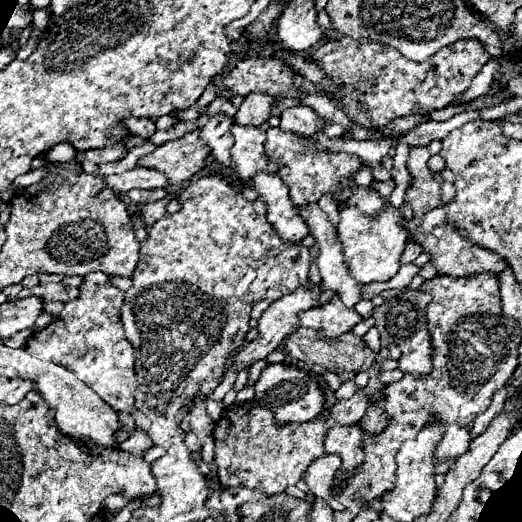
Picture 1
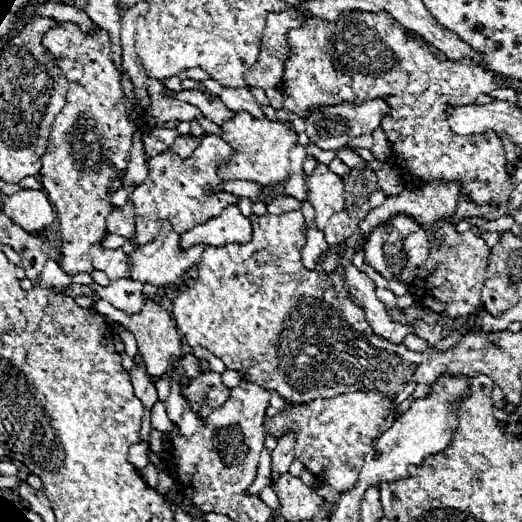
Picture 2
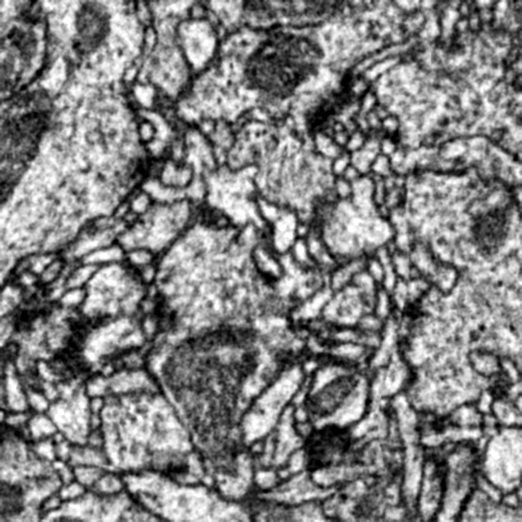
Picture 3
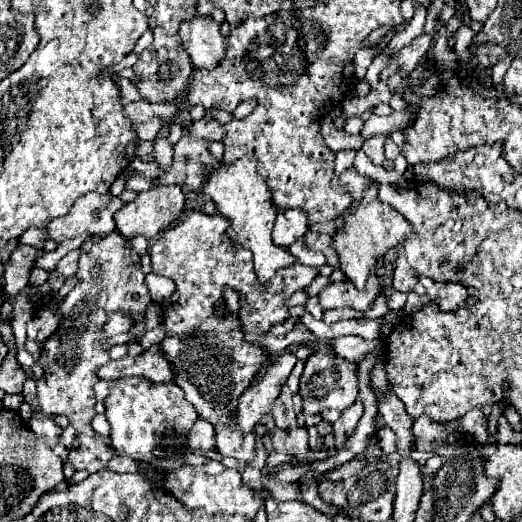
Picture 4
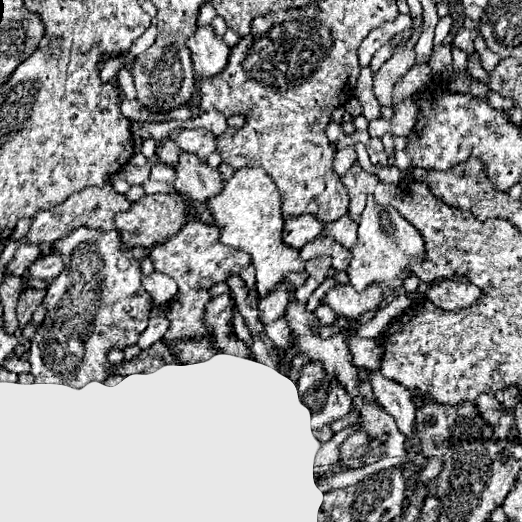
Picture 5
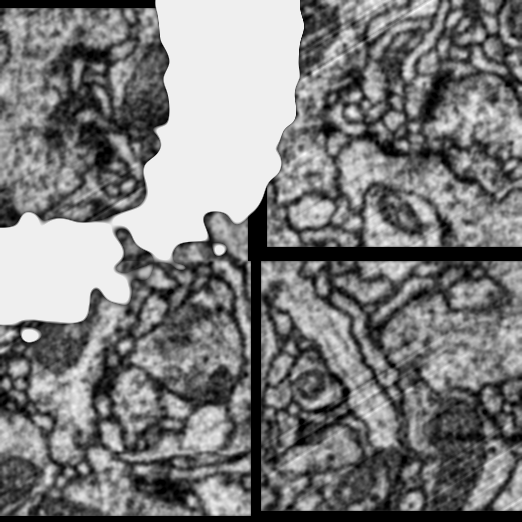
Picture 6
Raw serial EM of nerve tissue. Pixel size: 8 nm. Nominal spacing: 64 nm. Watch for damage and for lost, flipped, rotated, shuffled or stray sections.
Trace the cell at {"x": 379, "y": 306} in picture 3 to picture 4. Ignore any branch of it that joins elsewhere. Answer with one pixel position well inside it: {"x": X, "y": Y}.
{"x": 380, "y": 307}

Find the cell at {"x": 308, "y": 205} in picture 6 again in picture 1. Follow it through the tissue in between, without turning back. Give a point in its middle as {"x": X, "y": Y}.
{"x": 282, "y": 215}

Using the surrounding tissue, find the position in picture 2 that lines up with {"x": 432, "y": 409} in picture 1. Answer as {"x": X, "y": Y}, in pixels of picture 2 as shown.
{"x": 418, "y": 99}

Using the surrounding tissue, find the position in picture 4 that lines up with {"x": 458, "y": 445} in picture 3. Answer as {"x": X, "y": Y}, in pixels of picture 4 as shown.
{"x": 455, "y": 460}

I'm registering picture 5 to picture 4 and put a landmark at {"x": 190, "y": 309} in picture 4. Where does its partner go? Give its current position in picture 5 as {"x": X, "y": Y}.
{"x": 189, "y": 309}

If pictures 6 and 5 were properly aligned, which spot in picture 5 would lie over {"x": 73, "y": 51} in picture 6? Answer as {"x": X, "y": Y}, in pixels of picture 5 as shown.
{"x": 96, "y": 39}

